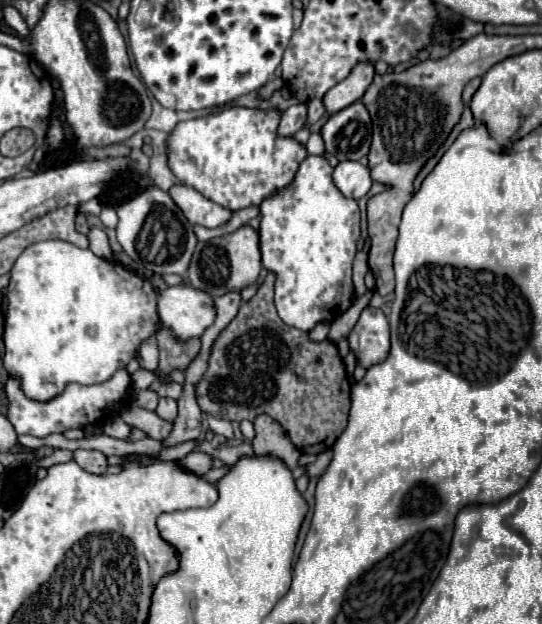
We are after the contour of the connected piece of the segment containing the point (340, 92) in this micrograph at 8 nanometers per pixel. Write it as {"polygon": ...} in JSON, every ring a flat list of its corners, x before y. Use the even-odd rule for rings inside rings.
{"polygon":[[361,60,359,64,355,64,355,68,351,70,351,74,341,80,339,84,335,84,325,96,323,96,323,102,325,102,325,108,329,114,333,112,339,112,343,110,345,106,353,104,355,100,359,100,367,86,371,84,375,76,375,68,369,60]]}

